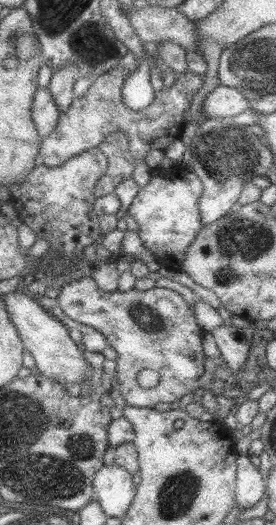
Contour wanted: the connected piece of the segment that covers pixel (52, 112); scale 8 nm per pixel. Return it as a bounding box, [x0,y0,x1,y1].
[31,88,60,140]

